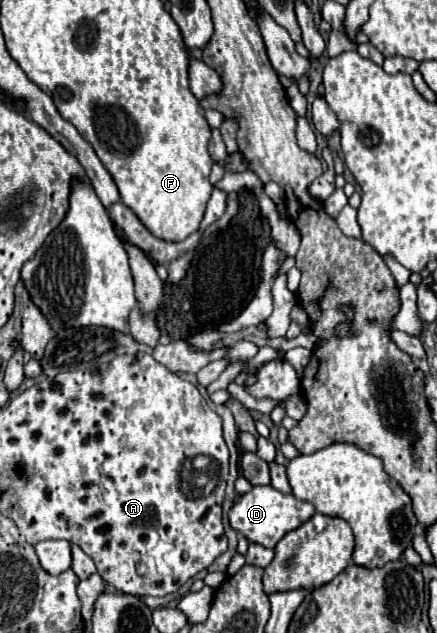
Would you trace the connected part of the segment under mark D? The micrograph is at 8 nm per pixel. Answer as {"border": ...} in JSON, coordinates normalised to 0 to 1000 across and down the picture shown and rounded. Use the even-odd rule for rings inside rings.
{"border":[[[584,768],[574,777],[542,787],[524,809],[529,831],[551,840],[570,856],[588,856],[606,866],[629,866],[629,859],[666,837],[698,828],[721,812],[721,799],[707,793],[684,793],[670,780],[648,780],[625,768]]]}

